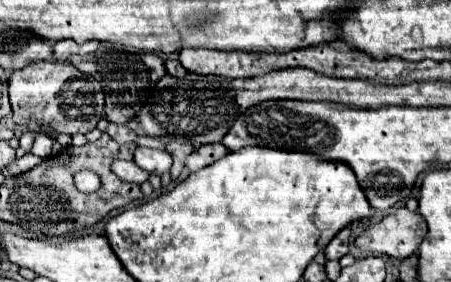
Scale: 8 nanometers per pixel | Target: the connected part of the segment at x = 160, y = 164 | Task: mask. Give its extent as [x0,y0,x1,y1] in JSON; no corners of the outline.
[135,147,171,175]

